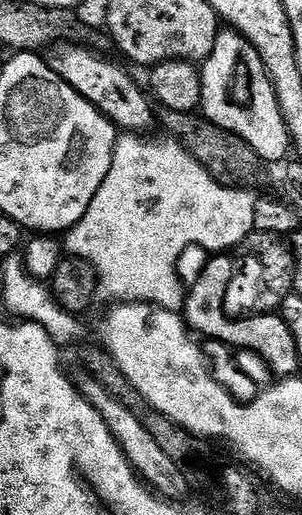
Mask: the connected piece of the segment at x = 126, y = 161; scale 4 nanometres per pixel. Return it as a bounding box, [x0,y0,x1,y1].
[67,144,257,310]

